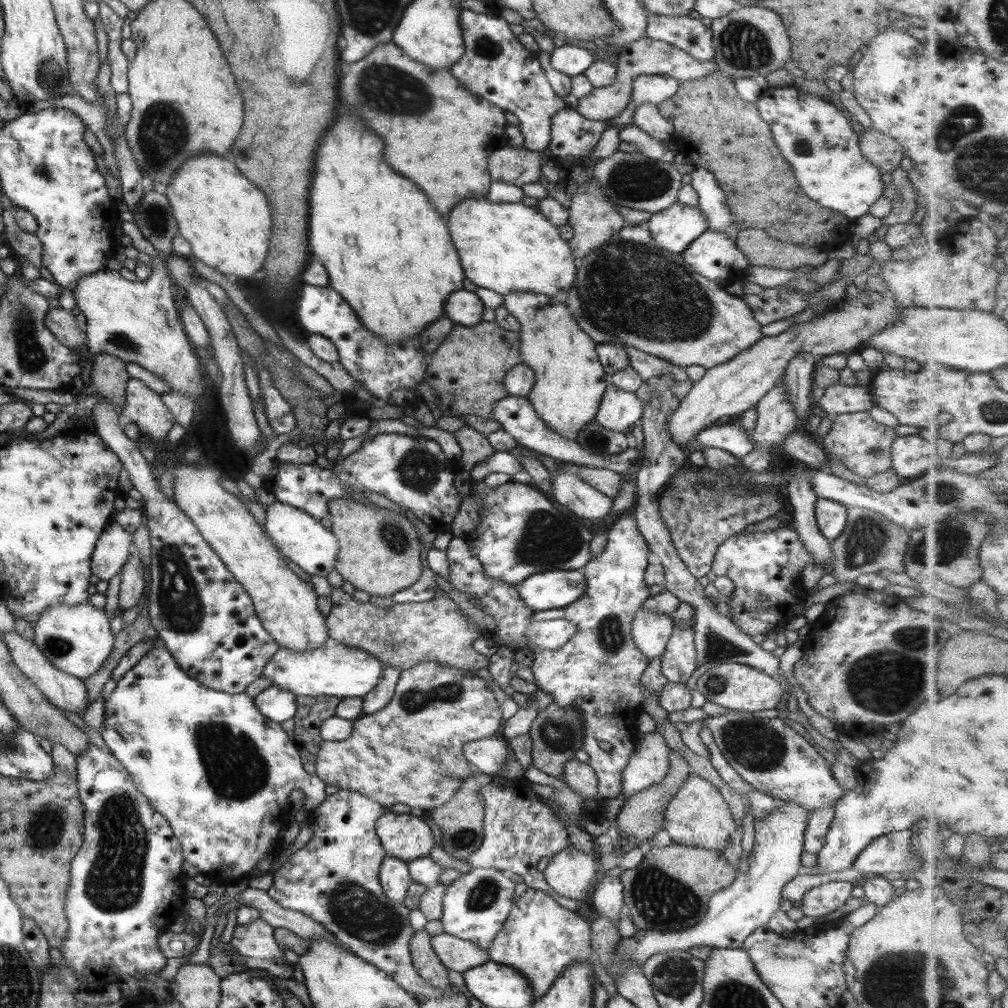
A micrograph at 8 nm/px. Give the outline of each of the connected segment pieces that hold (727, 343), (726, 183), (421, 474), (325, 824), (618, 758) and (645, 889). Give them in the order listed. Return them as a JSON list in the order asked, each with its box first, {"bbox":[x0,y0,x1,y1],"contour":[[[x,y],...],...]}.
[{"bbox":[576,233,762,368],"contour":[[[617,233],[612,234],[601,246],[589,253],[583,255],[581,259],[577,260],[576,267],[576,286],[577,286],[577,296],[581,300],[581,306],[583,310],[587,312],[587,318],[595,324],[595,328],[599,328],[601,332],[609,334],[609,336],[615,336],[621,344],[629,344],[635,350],[641,350],[645,354],[651,354],[660,358],[661,360],[667,361],[678,367],[686,366],[702,366],[703,368],[713,368],[713,366],[720,365],[729,361],[729,359],[735,357],[735,355],[741,353],[745,349],[749,349],[753,343],[761,339],[762,334],[760,329],[760,324],[755,322],[753,315],[751,314],[751,309],[747,307],[747,303],[743,301],[739,296],[730,295],[724,291],[720,284],[716,284],[707,278],[697,274],[691,266],[689,266],[680,254],[673,254],[659,246],[655,246],[653,242],[649,243],[633,243],[631,241],[623,241],[619,238]]]},{"bbox":[656,70,845,253],"contour":[[[717,70],[699,80],[679,82],[675,94],[656,107],[674,125],[676,152],[692,158],[715,177],[737,228],[761,228],[775,240],[817,247],[826,253],[845,244],[845,216],[821,207],[801,191],[756,104],[739,98],[727,75]]]},{"bbox":[262,434,461,533],"contour":[[[379,434],[372,440],[361,444],[358,450],[350,453],[345,459],[341,461],[333,460],[333,463],[333,470],[329,470],[319,468],[315,462],[309,465],[291,465],[274,460],[269,475],[262,482],[262,488],[275,496],[275,500],[281,502],[281,504],[293,506],[297,510],[301,509],[318,521],[328,512],[327,503],[329,503],[329,499],[349,497],[347,486],[350,486],[351,490],[362,492],[362,494],[369,490],[385,496],[398,506],[404,506],[429,529],[437,533],[450,531],[451,521],[461,501],[459,495],[457,495],[457,489],[453,487],[455,462],[449,461],[434,441],[424,437],[414,438],[405,434]]]},{"bbox":[266,789,445,999],"contour":[[[339,789],[337,792],[327,795],[325,800],[309,812],[310,820],[307,822],[307,826],[312,830],[312,837],[309,839],[307,844],[300,848],[299,850],[293,851],[293,854],[289,855],[287,860],[283,862],[283,864],[277,868],[272,874],[273,884],[269,890],[266,891],[266,894],[278,902],[279,906],[281,906],[284,910],[291,910],[293,912],[297,912],[311,918],[317,924],[321,924],[325,930],[329,931],[332,936],[338,941],[342,943],[342,946],[345,950],[351,952],[354,956],[361,958],[361,960],[372,964],[377,967],[381,972],[384,972],[387,976],[391,977],[403,990],[406,990],[408,993],[413,992],[413,994],[421,994],[421,996],[425,996],[425,999],[431,998],[443,998],[445,996],[445,992],[432,987],[429,983],[423,981],[415,969],[412,967],[412,961],[410,958],[408,943],[413,934],[413,929],[408,922],[408,913],[409,910],[404,908],[402,905],[399,905],[397,902],[388,900],[387,897],[383,895],[382,889],[380,888],[378,882],[378,868],[379,864],[381,864],[381,860],[386,855],[385,851],[383,851],[383,847],[377,838],[374,826],[375,821],[379,818],[383,813],[383,805],[373,801],[373,799],[367,798],[365,795],[361,795],[357,793],[357,791],[349,791]]]},{"bbox":[523,514,652,830],"contour":[[[627,514],[615,521],[607,534],[607,544],[599,555],[591,556],[581,568],[585,577],[583,594],[563,608],[531,612],[529,621],[551,619],[569,620],[577,631],[555,650],[527,646],[532,652],[529,666],[537,689],[551,695],[557,706],[573,706],[583,719],[583,750],[588,754],[587,764],[597,779],[597,796],[594,807],[586,808],[583,796],[573,792],[559,777],[549,776],[533,765],[523,772],[530,783],[553,787],[553,795],[543,803],[551,809],[557,823],[566,828],[565,822],[584,830],[585,816],[600,814],[605,801],[622,794],[623,769],[636,746],[639,733],[634,719],[641,712],[642,691],[640,679],[648,660],[635,647],[631,638],[631,619],[641,602],[649,596],[643,583],[643,574],[652,561],[651,552],[640,536],[635,517]]]},{"bbox":[618,843,737,932],"contour":[[[674,843],[662,848],[649,845],[641,862],[634,868],[622,870],[618,878],[622,885],[623,909],[633,918],[633,925],[637,930],[680,932],[695,926],[705,917],[709,898],[731,885],[737,872],[721,854],[713,850],[683,848]]]}]

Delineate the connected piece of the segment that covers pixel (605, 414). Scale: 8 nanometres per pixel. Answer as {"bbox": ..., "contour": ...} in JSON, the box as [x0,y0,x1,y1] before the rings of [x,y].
{"bbox":[594,378,644,433],"contour":[[[607,378],[594,422],[606,430],[623,433],[641,419],[643,412],[644,405],[633,393],[615,388]]]}

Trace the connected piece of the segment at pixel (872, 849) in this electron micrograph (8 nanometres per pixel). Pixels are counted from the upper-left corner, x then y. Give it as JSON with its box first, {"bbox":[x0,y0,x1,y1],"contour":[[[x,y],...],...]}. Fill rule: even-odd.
{"bbox":[849,829,919,876],"contour":[[[907,829],[878,836],[855,856],[849,868],[869,876],[919,868],[919,855],[908,854],[912,833],[912,829]]]}

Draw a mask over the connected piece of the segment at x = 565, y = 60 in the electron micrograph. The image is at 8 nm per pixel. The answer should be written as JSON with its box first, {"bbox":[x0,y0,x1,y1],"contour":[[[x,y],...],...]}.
{"bbox":[550,45,593,76],"contour":[[[563,45],[550,53],[550,65],[565,76],[582,75],[593,62],[593,56],[587,50],[575,46]]]}

